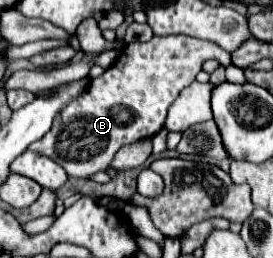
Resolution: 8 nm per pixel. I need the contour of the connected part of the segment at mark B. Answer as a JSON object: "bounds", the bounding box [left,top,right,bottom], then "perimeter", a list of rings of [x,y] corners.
{"bounds":[29,34,231,178],"perimeter":[[[181,34],[153,36],[149,42],[127,44],[115,64],[99,78],[93,78],[87,90],[59,112],[49,134],[29,148],[49,156],[75,178],[89,178],[95,172],[107,170],[121,146],[151,138],[163,128],[167,108],[195,80],[203,62],[209,58],[223,64],[231,62],[229,52],[217,44]]]}

